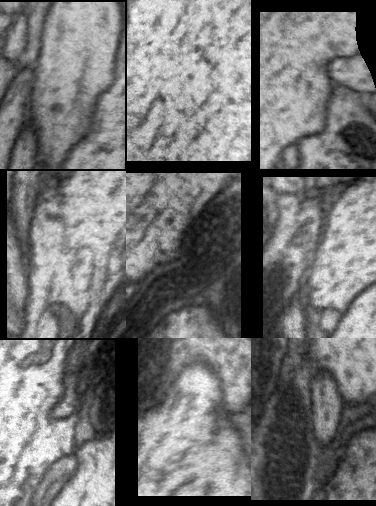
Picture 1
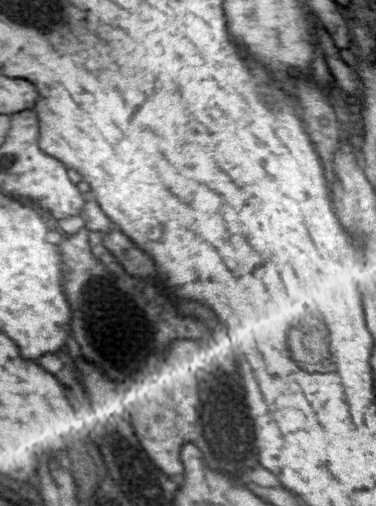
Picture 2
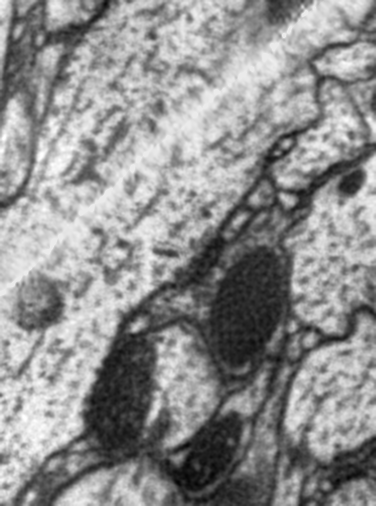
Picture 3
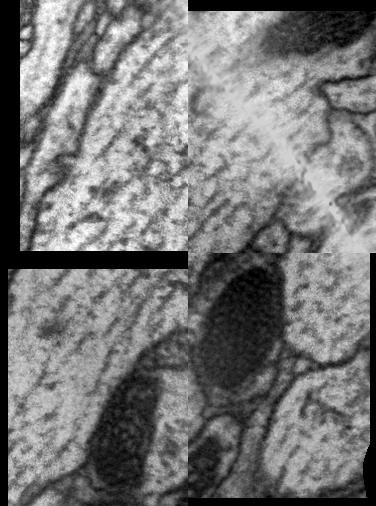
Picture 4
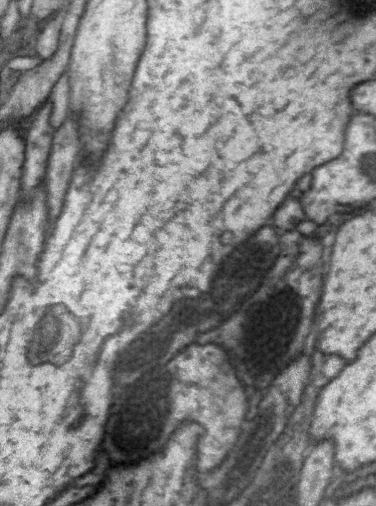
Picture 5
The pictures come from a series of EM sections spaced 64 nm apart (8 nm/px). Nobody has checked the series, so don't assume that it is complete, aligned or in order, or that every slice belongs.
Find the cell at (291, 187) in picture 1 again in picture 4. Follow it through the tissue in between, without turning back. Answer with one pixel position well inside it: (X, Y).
(272, 242)

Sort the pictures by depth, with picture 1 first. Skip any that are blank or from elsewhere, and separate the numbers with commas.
1, 5, 2, 3, 4

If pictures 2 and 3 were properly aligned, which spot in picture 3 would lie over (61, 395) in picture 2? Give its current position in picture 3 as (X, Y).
(305, 367)

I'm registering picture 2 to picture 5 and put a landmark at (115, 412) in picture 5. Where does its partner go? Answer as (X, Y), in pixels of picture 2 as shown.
(247, 415)

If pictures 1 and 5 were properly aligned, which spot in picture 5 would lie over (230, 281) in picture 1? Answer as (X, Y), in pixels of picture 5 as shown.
(257, 318)

